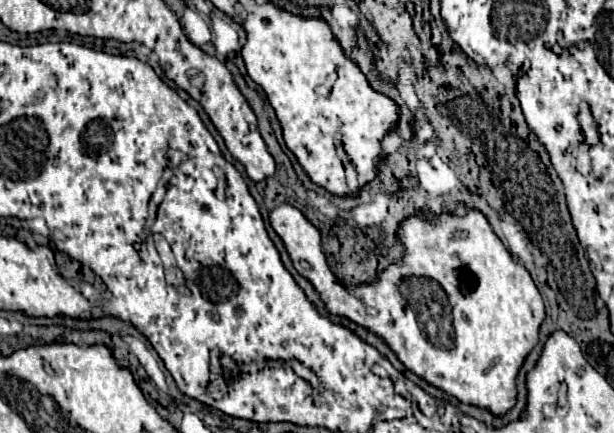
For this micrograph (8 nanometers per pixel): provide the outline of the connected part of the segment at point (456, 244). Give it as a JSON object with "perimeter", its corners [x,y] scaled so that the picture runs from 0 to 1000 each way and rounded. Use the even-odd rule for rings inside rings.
{"perimeter":[[[461,469],[441,487],[438,510],[448,538],[461,552],[480,626],[510,654],[510,663],[516,667],[536,723],[562,732],[575,746],[585,746],[591,760],[621,778],[669,861],[692,875],[699,889],[725,903],[728,912],[748,921],[751,931],[793,945],[809,963],[819,963],[829,945],[839,940],[842,866],[858,820],[878,792],[878,760],[888,741],[888,704],[862,626],[842,603],[836,603],[836,594],[826,584],[826,575],[819,570],[819,561],[813,557],[813,547],[803,538],[793,506],[780,487],[767,487],[757,501],[718,497],[715,506],[705,506],[705,510],[692,506],[689,497],[663,506],[650,533],[650,547],[660,566],[660,594],[653,598],[650,612],[630,617],[621,630],[621,644],[614,654],[594,658],[594,663],[562,663],[549,649],[539,621],[533,621],[520,533],[497,506],[497,497],[484,478]],[[666,640],[708,644],[728,677],[731,700],[741,709],[741,792],[735,811],[705,801],[692,783],[686,760],[679,755],[679,727],[663,700],[663,686],[656,681],[656,667],[663,667]]]}

